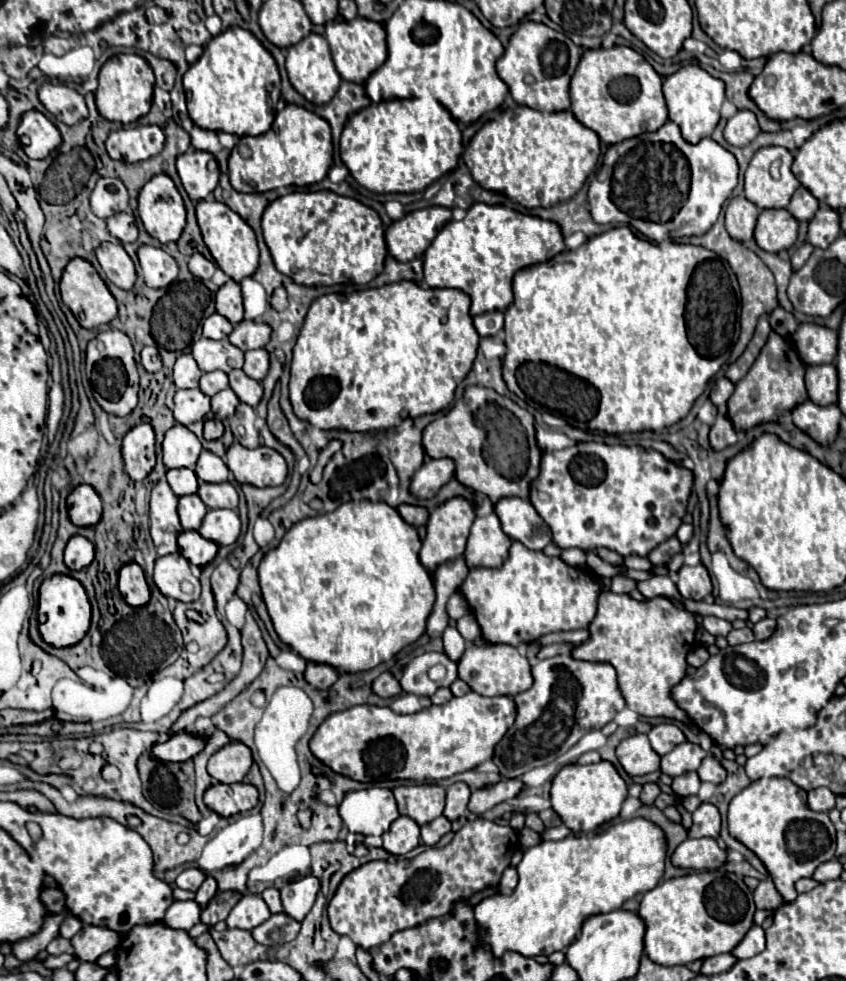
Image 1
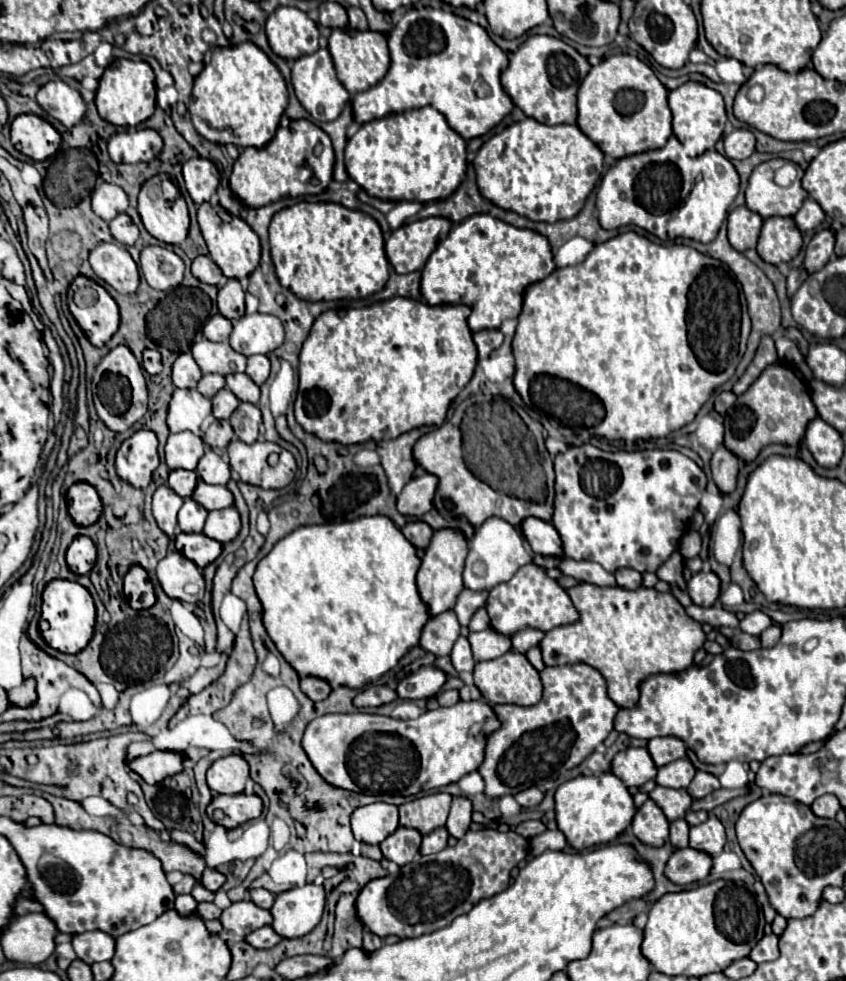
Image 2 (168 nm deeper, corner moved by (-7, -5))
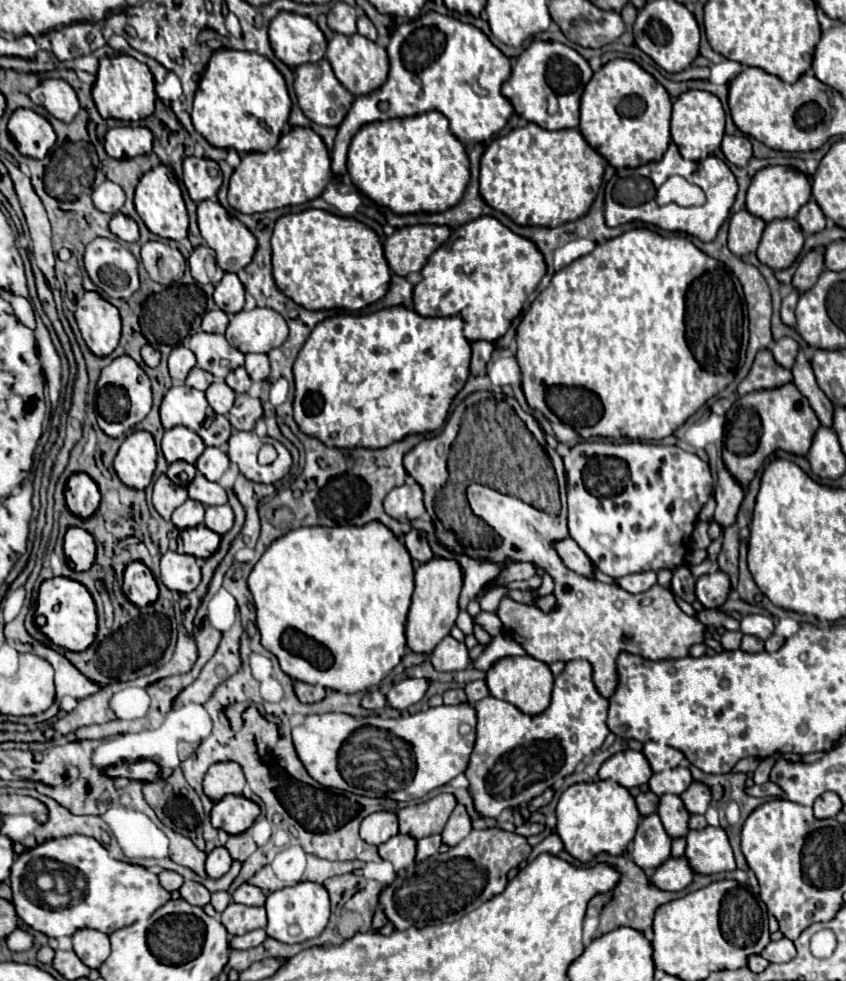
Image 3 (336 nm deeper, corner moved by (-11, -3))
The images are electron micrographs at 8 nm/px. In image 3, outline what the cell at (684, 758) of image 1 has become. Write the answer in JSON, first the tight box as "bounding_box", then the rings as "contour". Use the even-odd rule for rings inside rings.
{"bounding_box":[649,767,693,797],"contour":[[[675,767],[675,769],[669,769],[669,771],[661,771],[661,773],[655,773],[651,779],[649,779],[649,789],[661,797],[665,793],[673,793],[673,795],[681,795],[689,785],[693,783],[693,777],[689,773],[689,769],[685,767]]]}

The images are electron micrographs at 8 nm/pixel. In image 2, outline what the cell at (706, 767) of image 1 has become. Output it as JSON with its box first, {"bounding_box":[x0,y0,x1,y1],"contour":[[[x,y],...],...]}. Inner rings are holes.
{"bounding_box":[687,771,721,799],"contour":[[[697,771],[695,779],[693,779],[691,785],[687,787],[687,791],[691,793],[693,799],[701,799],[701,797],[709,795],[709,793],[715,791],[715,789],[721,789],[721,783],[719,783],[719,779],[717,779],[715,775],[711,775],[711,773],[707,773],[707,771]]]}

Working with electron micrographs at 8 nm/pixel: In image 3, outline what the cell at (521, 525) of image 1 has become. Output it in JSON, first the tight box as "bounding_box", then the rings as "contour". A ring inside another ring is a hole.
{"bounding_box":[555,537,595,577],"contour":[[[567,537],[567,539],[563,539],[563,541],[557,541],[555,543],[555,549],[557,549],[557,553],[559,553],[559,557],[563,559],[563,563],[571,569],[571,571],[575,571],[575,573],[579,573],[579,575],[583,575],[583,577],[593,577],[593,573],[595,573],[595,567],[593,567],[593,563],[591,563],[591,559],[585,555],[585,551],[571,539],[571,537]]]}

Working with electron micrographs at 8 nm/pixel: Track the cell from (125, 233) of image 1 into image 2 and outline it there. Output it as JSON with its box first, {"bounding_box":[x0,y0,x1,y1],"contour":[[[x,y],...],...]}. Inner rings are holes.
{"bounding_box":[109,213,139,247],"contour":[[[127,213],[117,215],[117,217],[109,223],[109,227],[111,227],[111,235],[113,235],[119,243],[123,243],[123,245],[127,245],[127,247],[135,245],[135,241],[139,239],[139,229],[137,229],[137,225],[131,221],[131,217],[129,217]]]}

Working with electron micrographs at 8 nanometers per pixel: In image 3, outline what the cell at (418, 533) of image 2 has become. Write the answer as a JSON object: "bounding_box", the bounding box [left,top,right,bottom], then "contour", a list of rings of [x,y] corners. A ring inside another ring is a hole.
{"bounding_box":[405,529,433,563],"contour":[[[415,529],[409,531],[405,535],[405,547],[407,547],[411,559],[417,559],[419,563],[427,563],[429,559],[433,559],[433,553],[427,543],[427,535],[421,531],[415,531]]]}

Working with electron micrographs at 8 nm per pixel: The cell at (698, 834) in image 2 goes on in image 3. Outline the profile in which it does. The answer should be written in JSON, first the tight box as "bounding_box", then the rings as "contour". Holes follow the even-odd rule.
{"bounding_box":[685,827,735,875],"contour":[[[705,827],[701,831],[689,831],[687,835],[687,847],[685,847],[685,859],[689,861],[689,867],[697,875],[713,875],[719,871],[735,871],[735,857],[729,845],[729,839],[721,827]]]}

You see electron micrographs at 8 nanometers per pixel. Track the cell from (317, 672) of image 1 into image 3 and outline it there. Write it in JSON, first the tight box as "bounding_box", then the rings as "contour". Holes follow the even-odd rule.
{"bounding_box":[293,681,325,703],"contour":[[[293,681],[293,689],[295,689],[295,695],[301,703],[317,703],[325,697],[323,687],[315,687],[315,685],[309,685],[303,681]]]}

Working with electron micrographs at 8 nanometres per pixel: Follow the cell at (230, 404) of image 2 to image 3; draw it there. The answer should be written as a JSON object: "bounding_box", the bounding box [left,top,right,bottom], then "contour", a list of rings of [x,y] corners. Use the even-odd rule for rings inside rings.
{"bounding_box":[205,381,235,415],"contour":[[[213,381],[209,385],[209,389],[205,391],[205,397],[207,397],[207,401],[215,413],[225,415],[233,407],[235,391],[225,381]]]}

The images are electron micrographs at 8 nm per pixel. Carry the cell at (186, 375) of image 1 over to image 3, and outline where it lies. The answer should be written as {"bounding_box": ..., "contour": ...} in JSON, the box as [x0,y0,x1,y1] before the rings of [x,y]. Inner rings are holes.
{"bounding_box":[169,345,195,383],"contour":[[[179,345],[171,351],[171,355],[169,355],[169,373],[171,373],[173,383],[183,383],[193,367],[195,367],[195,355],[187,347]]]}

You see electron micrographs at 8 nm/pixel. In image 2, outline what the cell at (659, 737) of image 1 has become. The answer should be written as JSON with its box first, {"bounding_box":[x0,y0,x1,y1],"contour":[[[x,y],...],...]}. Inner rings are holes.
{"bounding_box":[647,737,687,767],"contour":[[[653,737],[649,741],[647,749],[649,749],[657,767],[663,767],[663,765],[687,755],[685,743],[679,737]]]}

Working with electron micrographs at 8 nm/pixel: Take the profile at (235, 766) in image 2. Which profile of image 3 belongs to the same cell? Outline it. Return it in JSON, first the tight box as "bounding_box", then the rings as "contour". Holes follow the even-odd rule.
{"bounding_box":[203,761,245,801],"contour":[[[233,761],[215,763],[209,767],[203,779],[203,793],[213,801],[221,801],[225,795],[241,795],[245,787],[245,775],[241,767]]]}

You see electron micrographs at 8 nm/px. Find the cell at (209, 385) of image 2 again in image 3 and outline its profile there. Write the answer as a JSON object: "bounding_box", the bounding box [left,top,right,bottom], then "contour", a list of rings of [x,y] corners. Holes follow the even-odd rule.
{"bounding_box":[185,367,213,391],"contour":[[[193,367],[193,371],[185,379],[185,385],[187,387],[199,389],[199,391],[205,391],[211,383],[213,383],[213,375],[209,375],[207,371],[201,371],[199,367]]]}

